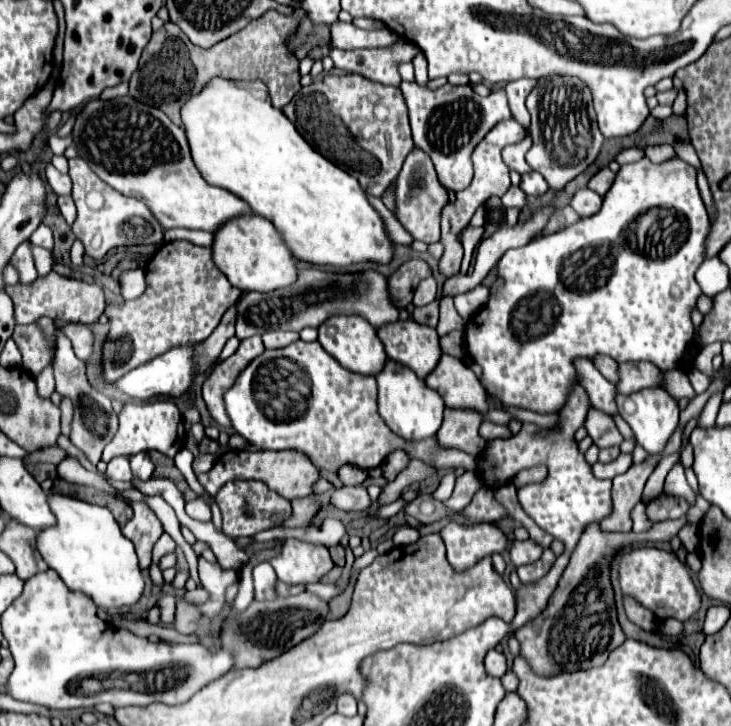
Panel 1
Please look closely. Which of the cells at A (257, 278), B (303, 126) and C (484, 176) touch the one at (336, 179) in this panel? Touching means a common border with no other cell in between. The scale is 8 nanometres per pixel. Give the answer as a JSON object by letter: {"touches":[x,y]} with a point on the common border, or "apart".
{"A":{"touches":[279,233]},"B":{"touches":[321,153]},"C":"apart"}

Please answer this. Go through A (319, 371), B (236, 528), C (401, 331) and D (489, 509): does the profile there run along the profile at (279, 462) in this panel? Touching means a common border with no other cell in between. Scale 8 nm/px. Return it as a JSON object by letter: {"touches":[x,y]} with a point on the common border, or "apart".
{"A":{"touches":[295,449]},"B":{"touches":[255,480]},"C":"apart","D":"apart"}

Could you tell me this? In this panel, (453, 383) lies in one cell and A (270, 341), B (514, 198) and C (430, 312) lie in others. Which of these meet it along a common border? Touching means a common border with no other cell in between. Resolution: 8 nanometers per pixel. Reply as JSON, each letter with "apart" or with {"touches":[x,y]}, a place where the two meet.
{"A":"apart","B":"apart","C":"apart"}

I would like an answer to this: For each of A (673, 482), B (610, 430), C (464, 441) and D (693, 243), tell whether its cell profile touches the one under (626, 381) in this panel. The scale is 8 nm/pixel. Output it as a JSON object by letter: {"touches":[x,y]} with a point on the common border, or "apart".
{"A":"apart","B":"apart","C":"apart","D":{"touches":[643,362]}}

